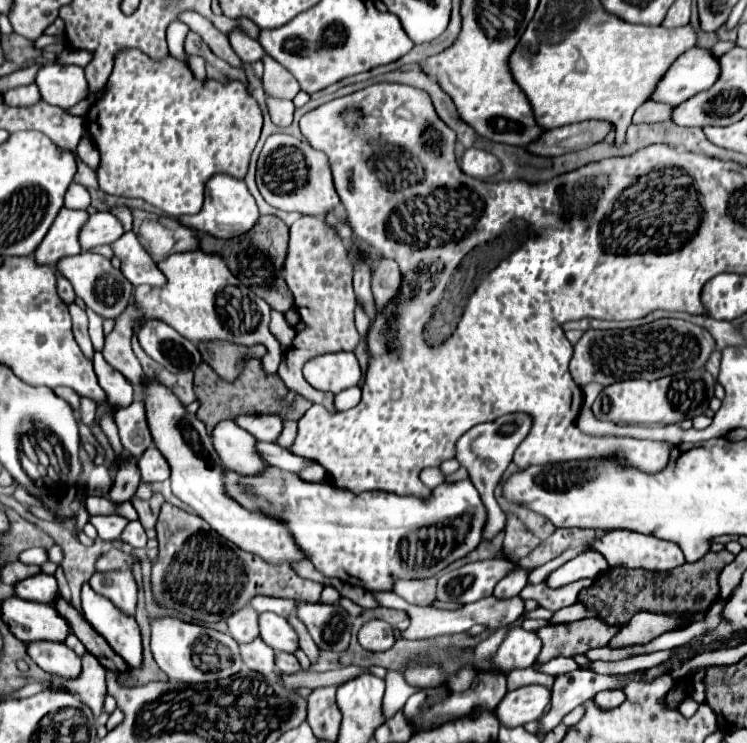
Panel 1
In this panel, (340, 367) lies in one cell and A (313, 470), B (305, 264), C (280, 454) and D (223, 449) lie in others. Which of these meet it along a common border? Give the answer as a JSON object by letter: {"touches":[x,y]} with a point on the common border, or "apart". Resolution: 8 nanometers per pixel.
{"A":"apart","B":{"touches":[313,357]},"C":"apart","D":"apart"}

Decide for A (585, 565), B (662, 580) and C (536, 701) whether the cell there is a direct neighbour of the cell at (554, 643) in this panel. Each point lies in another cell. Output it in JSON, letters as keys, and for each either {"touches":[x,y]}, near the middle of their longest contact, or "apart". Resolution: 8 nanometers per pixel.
{"A":"apart","B":{"touches":[607,621]},"C":"apart"}

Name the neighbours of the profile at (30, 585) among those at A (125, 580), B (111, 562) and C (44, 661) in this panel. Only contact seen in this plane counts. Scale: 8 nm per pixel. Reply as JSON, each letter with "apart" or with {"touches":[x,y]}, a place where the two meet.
{"A":"apart","B":"apart","C":"apart"}

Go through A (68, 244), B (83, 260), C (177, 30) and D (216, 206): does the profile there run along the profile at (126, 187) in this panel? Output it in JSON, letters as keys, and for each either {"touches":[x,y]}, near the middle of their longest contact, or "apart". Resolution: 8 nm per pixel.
{"A":"apart","B":"apart","C":{"touches":[177,58]},"D":{"touches":[203,190]}}

